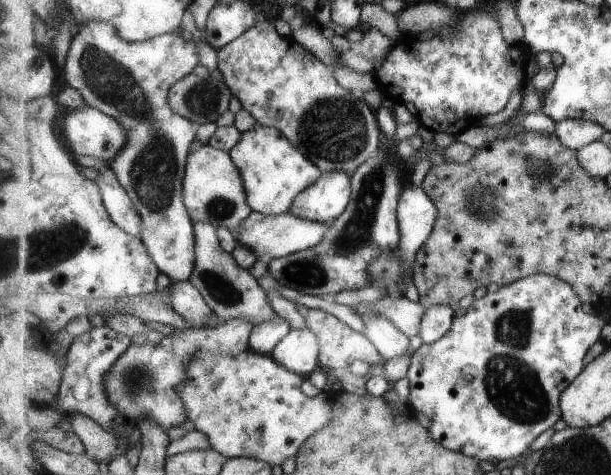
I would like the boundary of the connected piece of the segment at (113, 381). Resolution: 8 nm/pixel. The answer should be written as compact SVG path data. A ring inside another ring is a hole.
M244 318L219 322L212 328L173 329L158 345L145 343L132 344L122 358L105 375L105 386L110 401L132 423L141 418L149 418L168 431L172 427L179 427L188 421L186 404L178 393L178 386L186 379L186 367L193 354L199 350L225 356L235 356L249 349L249 339L255 325Z

